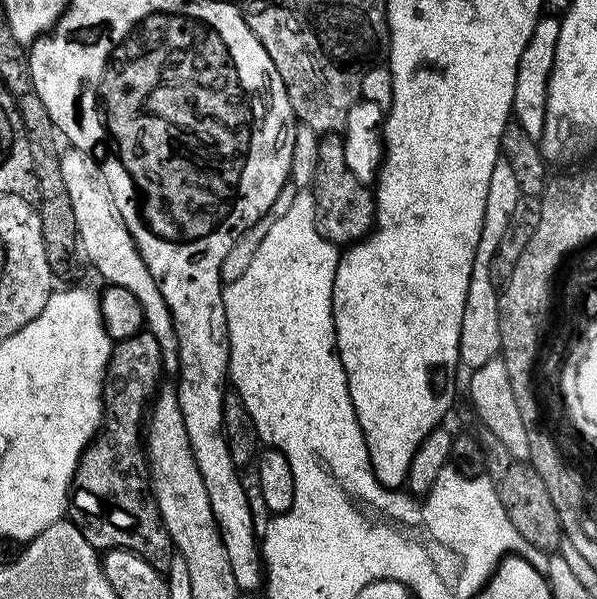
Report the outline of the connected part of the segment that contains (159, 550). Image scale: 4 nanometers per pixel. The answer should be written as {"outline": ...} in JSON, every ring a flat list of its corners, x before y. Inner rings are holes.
{"outline":[[141,331,133,338,118,341,112,347,107,363,107,374,103,378,103,422,94,440,88,444,83,457,71,479,69,493,69,519,85,534,85,538,97,550,124,548,136,552,145,562,155,568,166,569,173,555,169,534,159,517,159,507,151,493,151,478,147,471,145,440,141,429,145,424,145,409,156,391,163,372,163,355,157,338,149,331]]}

